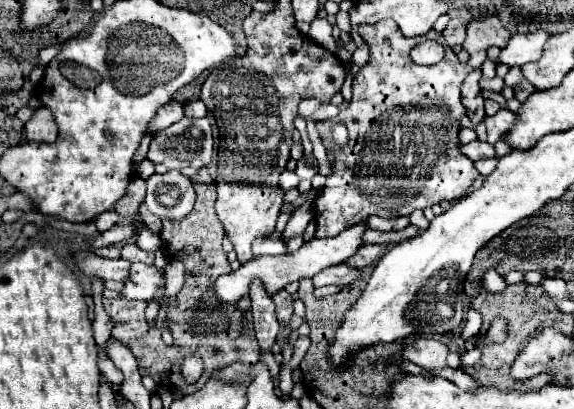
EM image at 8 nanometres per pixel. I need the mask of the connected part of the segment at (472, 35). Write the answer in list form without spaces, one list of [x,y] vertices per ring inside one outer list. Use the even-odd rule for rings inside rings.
[[[499,18],[491,20],[473,20],[467,26],[467,38],[463,42],[463,48],[467,48],[467,54],[471,54],[473,68],[481,68],[483,58],[487,58],[487,48],[489,46],[499,46],[505,48],[509,42],[511,34],[503,28]]]

